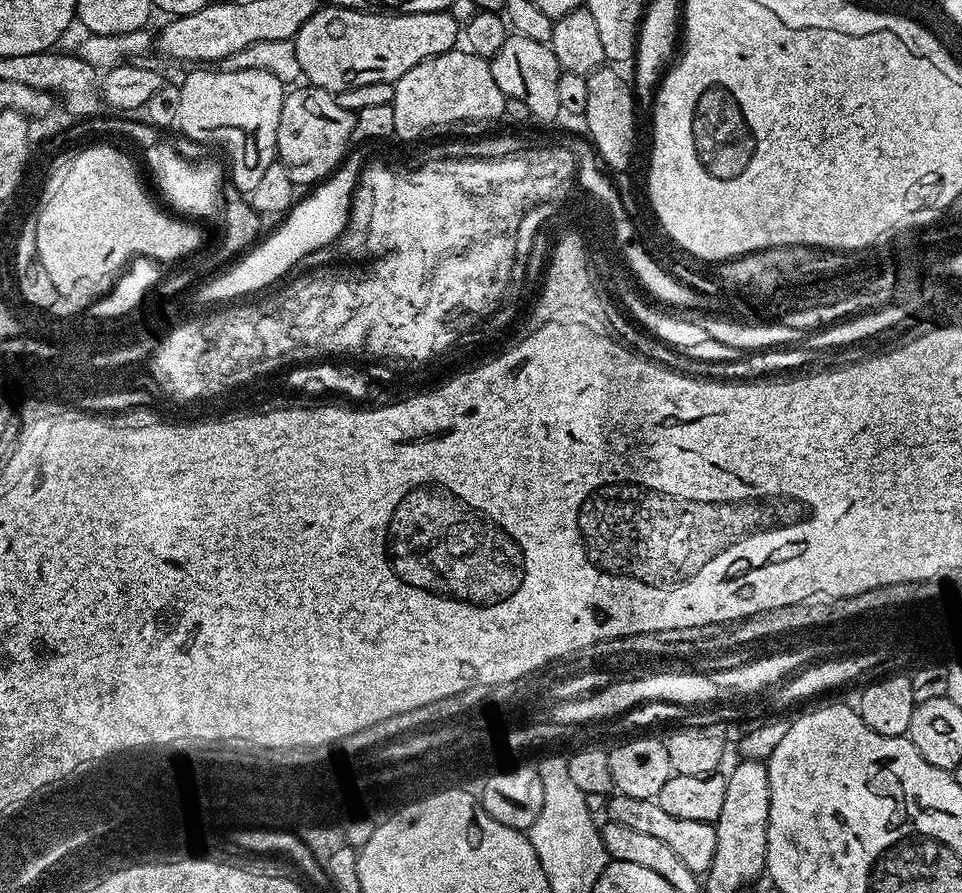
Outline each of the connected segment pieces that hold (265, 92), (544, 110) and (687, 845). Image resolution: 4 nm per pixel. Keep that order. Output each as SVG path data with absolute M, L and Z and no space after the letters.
M196 66L192 73L185 80L179 81L180 93L182 94L182 102L178 106L178 128L181 128L186 135L192 140L197 140L200 144L217 144L220 148L228 151L228 156L232 159L232 177L231 183L243 194L251 194L254 186L258 186L258 182L262 182L262 174L266 174L266 170L277 159L276 143L278 142L278 118L282 114L282 102L286 95L286 85L278 78L274 78L274 74L266 74L266 70L230 70L225 72L217 70L212 66Z
M512 34L500 47L498 54L491 57L490 63L494 82L498 82L498 90L502 90L505 98L522 98L522 102L526 102L526 110L530 110L533 121L552 120L555 116L561 115L558 78L562 69L549 45Z
M612 794L607 800L607 819L622 822L622 826L631 826L641 834L651 834L653 838L659 838L661 842L666 842L666 846L670 846L670 850L674 850L674 854L678 854L678 858L682 858L687 869L697 874L707 873L708 867L714 862L714 850L718 846L715 823L694 822L691 818L674 818L674 814L662 810L656 799L647 800Z

